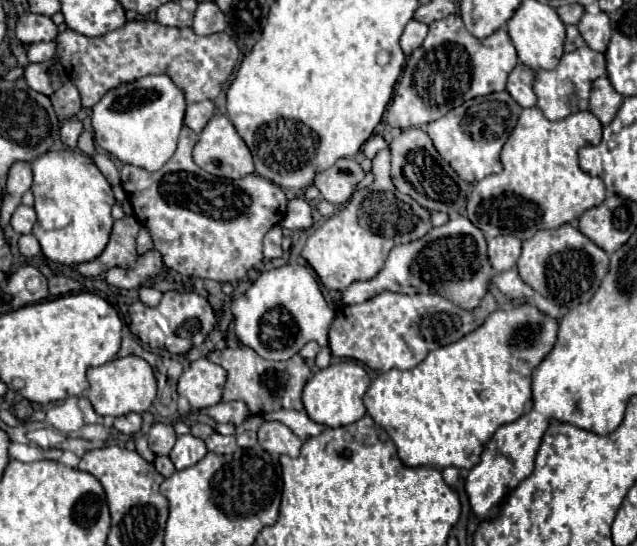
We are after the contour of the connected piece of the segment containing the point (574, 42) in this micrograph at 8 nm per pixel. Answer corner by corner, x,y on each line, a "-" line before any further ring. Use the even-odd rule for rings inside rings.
568,25
566,27
566,43
564,43
564,49
566,51
574,51
574,49
580,49
580,47
584,47
586,43
584,43
584,39
582,39
582,35
578,33
578,27
576,25

